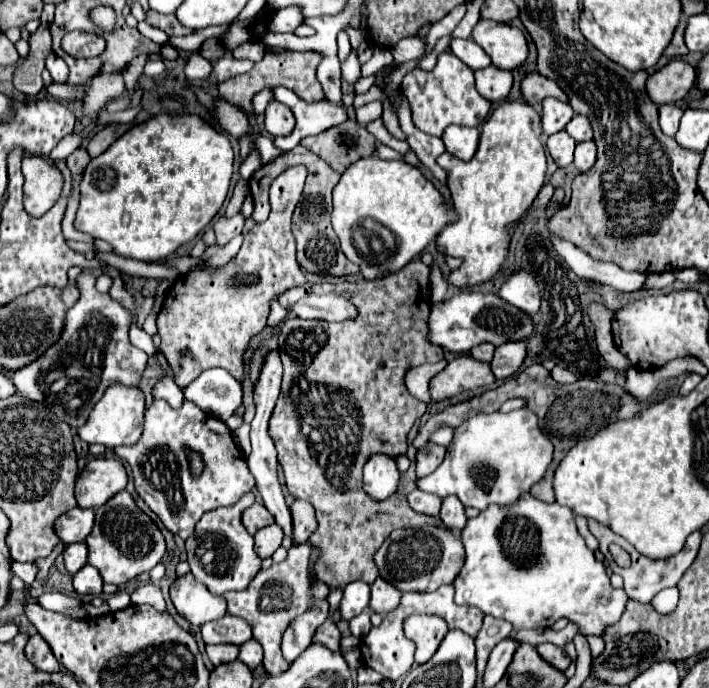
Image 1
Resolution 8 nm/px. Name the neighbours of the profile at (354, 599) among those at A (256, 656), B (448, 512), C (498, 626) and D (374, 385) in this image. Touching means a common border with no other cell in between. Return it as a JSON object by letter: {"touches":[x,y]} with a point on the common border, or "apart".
{"A":"apart","B":"apart","C":"apart","D":{"touches":[356,580]}}

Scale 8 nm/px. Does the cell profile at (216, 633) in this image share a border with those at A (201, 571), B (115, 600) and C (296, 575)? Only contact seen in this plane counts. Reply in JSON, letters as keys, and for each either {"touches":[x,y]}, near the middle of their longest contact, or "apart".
{"A":"apart","B":"apart","C":{"touches":[245,620]}}

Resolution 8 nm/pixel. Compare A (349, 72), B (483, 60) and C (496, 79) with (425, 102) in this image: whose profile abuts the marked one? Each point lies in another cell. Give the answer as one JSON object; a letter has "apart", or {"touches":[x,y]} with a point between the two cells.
{"A":"apart","B":{"touches":[461,60]},"C":{"touches":[478,90]}}

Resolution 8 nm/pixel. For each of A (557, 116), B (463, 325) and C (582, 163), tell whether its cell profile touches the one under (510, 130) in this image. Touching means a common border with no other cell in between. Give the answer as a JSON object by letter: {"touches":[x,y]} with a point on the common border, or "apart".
{"A":{"touches":[540,122]},"B":{"touches":[462,288]},"C":"apart"}

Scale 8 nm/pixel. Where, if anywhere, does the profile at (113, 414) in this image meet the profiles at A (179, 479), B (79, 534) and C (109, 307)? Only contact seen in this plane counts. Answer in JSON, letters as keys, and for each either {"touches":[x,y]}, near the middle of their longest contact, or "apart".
{"A":{"touches":[140,434]},"B":"apart","C":{"touches":[102,396]}}

